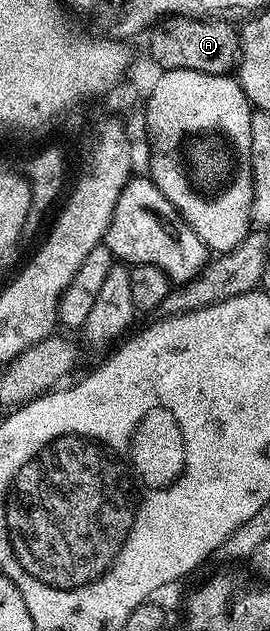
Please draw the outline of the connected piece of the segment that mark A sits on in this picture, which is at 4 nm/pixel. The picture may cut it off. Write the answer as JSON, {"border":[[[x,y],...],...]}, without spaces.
{"border":[[[175,16],[161,20],[147,33],[148,52],[157,69],[194,70],[206,74],[227,76],[237,67],[240,58],[240,33],[224,18],[189,20]]]}

